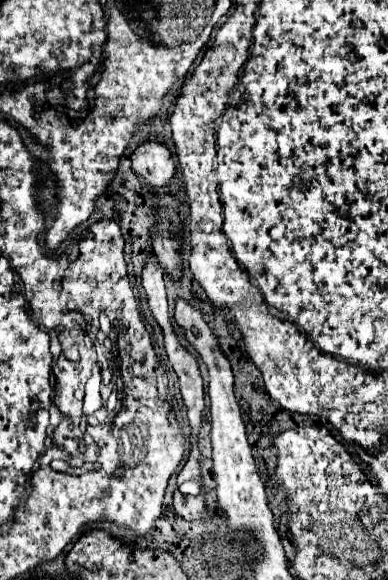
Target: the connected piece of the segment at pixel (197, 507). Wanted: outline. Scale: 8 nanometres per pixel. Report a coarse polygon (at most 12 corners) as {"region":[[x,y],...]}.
{"region":[[179,488],[173,508],[185,520],[205,520],[203,496],[187,496]]}

